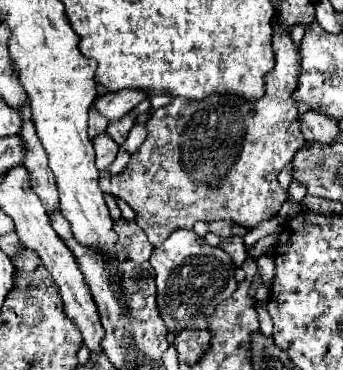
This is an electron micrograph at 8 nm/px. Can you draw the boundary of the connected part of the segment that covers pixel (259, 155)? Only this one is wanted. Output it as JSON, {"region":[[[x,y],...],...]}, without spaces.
{"region":[[[277,31],[277,33],[273,33],[273,43],[275,43],[275,59],[277,59],[277,63],[275,63],[275,69],[269,71],[267,77],[265,77],[265,81],[267,81],[265,87],[267,89],[265,89],[265,95],[261,99],[257,99],[255,103],[247,103],[247,99],[243,99],[239,95],[207,95],[207,99],[199,99],[199,103],[187,103],[187,99],[173,99],[167,107],[161,107],[161,109],[153,111],[153,115],[151,115],[151,119],[147,123],[147,133],[149,135],[147,135],[145,143],[137,149],[137,153],[131,157],[131,161],[127,163],[127,167],[121,173],[117,173],[117,175],[113,175],[109,171],[101,171],[101,175],[99,175],[99,189],[103,193],[109,193],[113,197],[123,199],[135,211],[137,225],[147,233],[149,241],[155,247],[159,247],[167,239],[167,235],[171,235],[175,229],[193,229],[195,221],[201,221],[201,219],[203,221],[231,219],[231,221],[235,221],[235,223],[239,223],[239,225],[243,225],[247,229],[253,229],[261,221],[267,221],[273,215],[277,215],[277,211],[281,209],[281,205],[289,199],[287,189],[283,189],[277,183],[277,175],[295,157],[295,151],[299,151],[299,147],[305,145],[305,137],[301,133],[301,123],[299,123],[297,101],[289,101],[291,95],[293,95],[293,91],[295,91],[295,87],[299,85],[299,75],[301,75],[301,49],[299,49],[299,45],[293,43],[289,31]]]}

